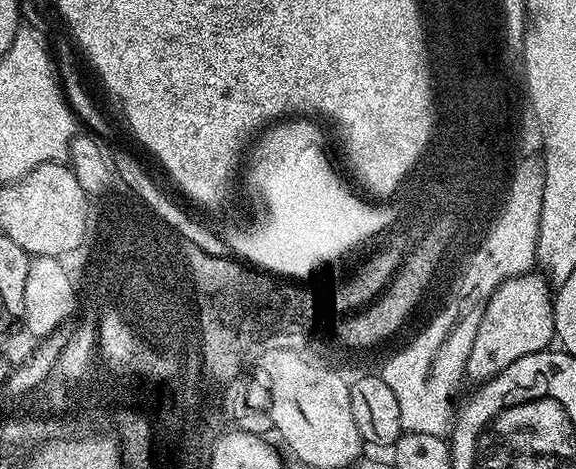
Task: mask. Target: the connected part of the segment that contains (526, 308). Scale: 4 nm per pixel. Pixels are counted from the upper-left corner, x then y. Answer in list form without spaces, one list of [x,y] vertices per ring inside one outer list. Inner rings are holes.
[[[538,271],[521,273],[519,277],[500,283],[498,290],[486,300],[476,339],[466,360],[464,373],[467,378],[478,381],[474,383],[485,383],[504,371],[504,367],[516,363],[516,359],[551,348],[556,334],[554,298],[549,287],[547,278]]]

